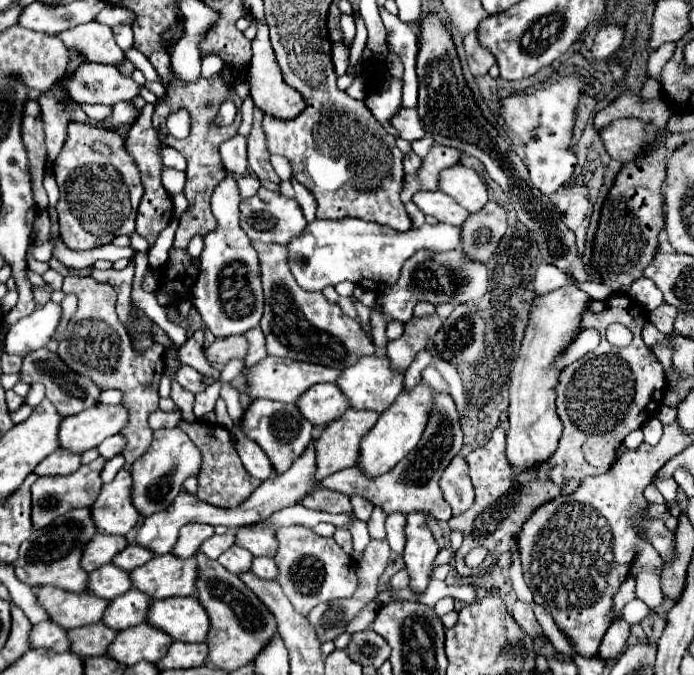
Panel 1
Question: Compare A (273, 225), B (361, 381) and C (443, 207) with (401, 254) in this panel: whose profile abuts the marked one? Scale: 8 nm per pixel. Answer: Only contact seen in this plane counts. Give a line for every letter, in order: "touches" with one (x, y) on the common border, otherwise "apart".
A: touches (300, 235)
B: apart
C: touches (449, 224)

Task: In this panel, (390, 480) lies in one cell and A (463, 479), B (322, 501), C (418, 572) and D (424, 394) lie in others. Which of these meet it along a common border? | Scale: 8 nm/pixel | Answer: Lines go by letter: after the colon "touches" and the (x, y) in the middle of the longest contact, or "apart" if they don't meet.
A: touches (440, 487)
B: touches (334, 491)
C: touches (416, 511)
D: touches (407, 454)

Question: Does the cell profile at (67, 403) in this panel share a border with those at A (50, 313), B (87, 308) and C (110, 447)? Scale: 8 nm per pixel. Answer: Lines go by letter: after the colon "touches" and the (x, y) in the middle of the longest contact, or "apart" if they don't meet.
A: touches (35, 350)
B: touches (76, 372)
C: apart

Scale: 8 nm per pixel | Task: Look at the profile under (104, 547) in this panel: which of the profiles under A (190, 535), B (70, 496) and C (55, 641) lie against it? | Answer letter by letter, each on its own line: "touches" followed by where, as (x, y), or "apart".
A: apart
B: apart
C: apart

